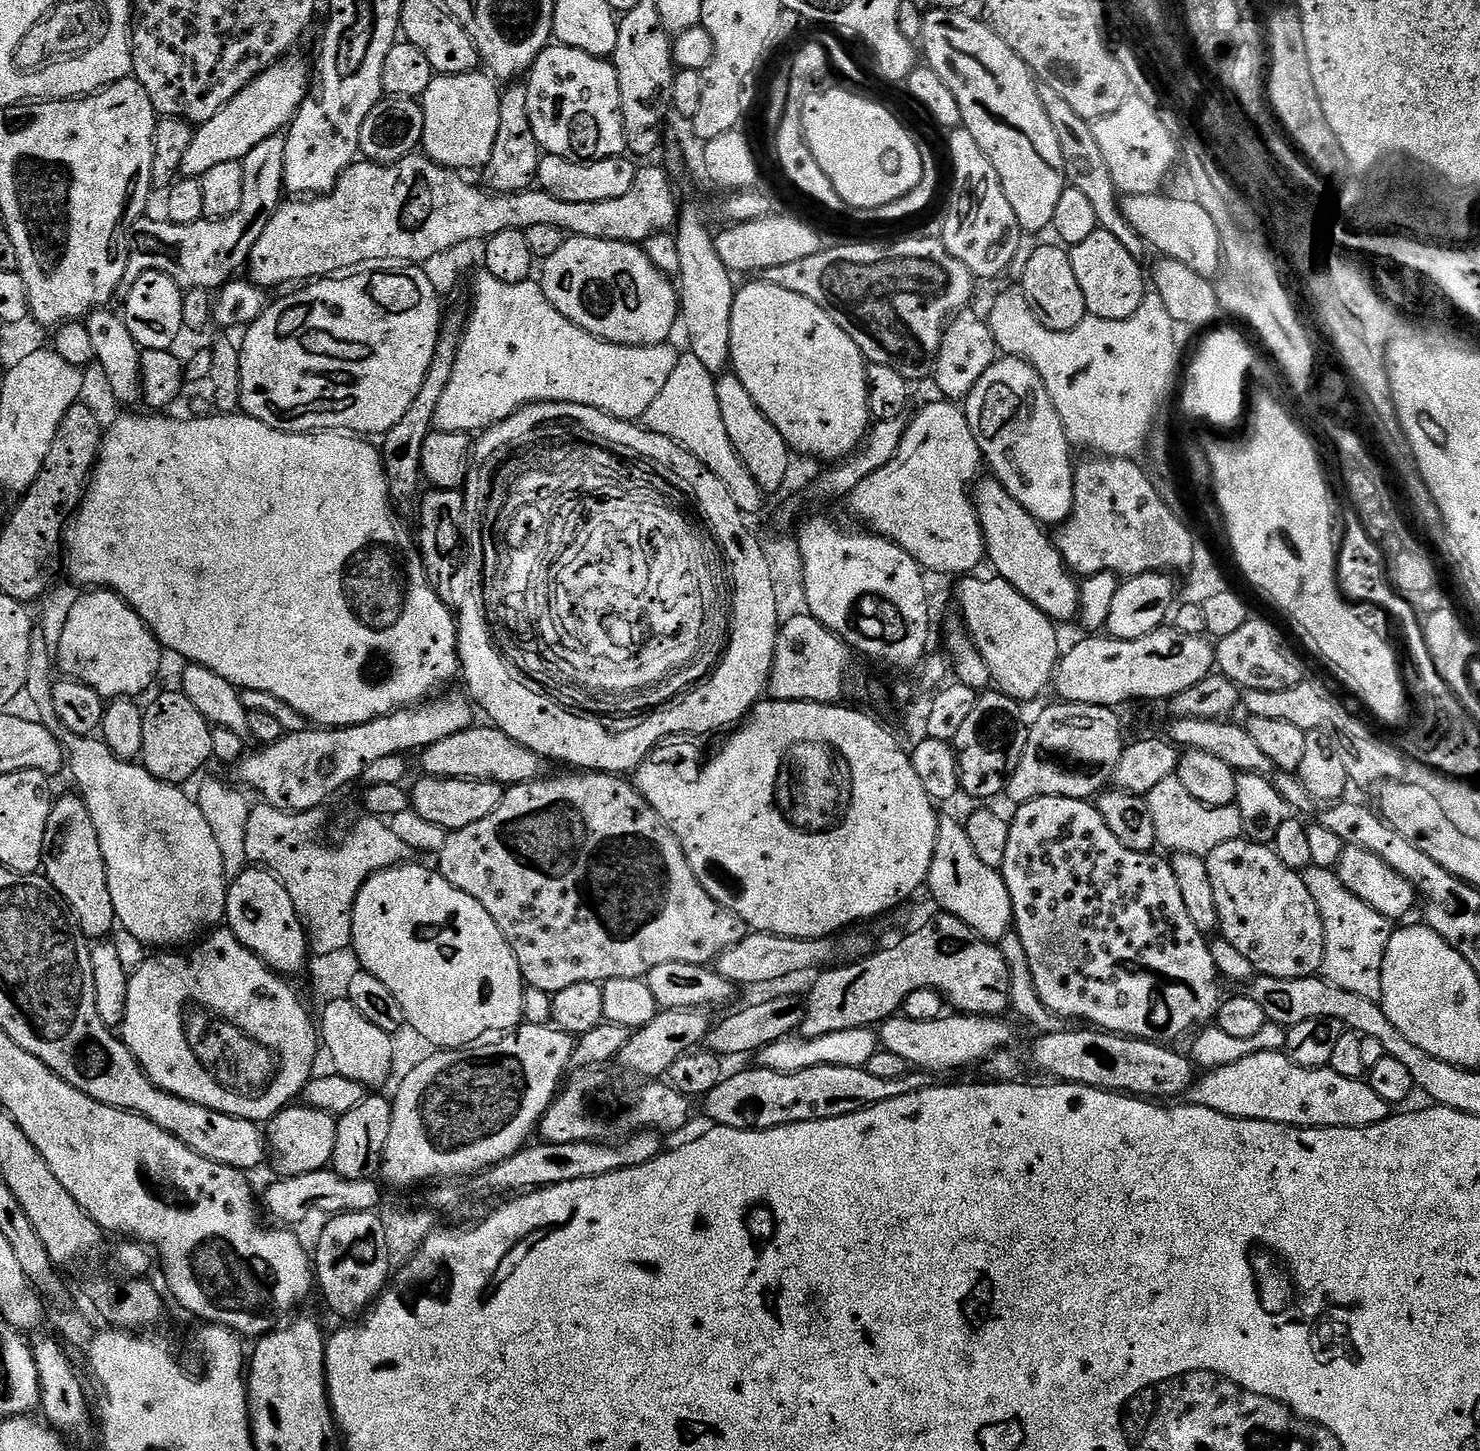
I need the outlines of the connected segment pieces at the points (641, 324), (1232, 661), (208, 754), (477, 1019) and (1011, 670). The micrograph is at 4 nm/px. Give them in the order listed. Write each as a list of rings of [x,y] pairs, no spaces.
[[[569,235],[562,246],[558,246],[558,251],[550,254],[550,258],[542,261],[544,268],[538,272],[538,283],[544,290],[544,297],[550,301],[570,322],[574,322],[582,330],[586,330],[597,340],[608,340],[612,344],[629,344],[630,346],[646,346],[647,344],[663,344],[669,339],[672,327],[678,324],[678,292],[671,279],[665,278],[661,273],[652,267],[650,258],[644,254],[643,247],[638,244],[627,244],[626,242],[614,242],[613,240],[603,240],[602,238],[586,238],[585,236]]]
[[[1248,619],[1246,626],[1234,630],[1234,634],[1219,637],[1215,650],[1219,675],[1244,690],[1290,690],[1306,679],[1299,654],[1268,620]]]
[[[183,691],[164,692],[144,708],[142,722],[142,750],[139,759],[143,767],[154,778],[164,783],[184,786],[212,760],[214,738],[213,725],[194,707],[194,702],[184,696]]]
[[[412,863],[376,872],[362,886],[354,902],[351,946],[360,959],[359,967],[390,989],[398,1006],[402,1006],[407,1027],[429,1040],[433,1049],[463,1050],[483,1041],[487,1032],[507,1034],[519,1028],[524,1019],[522,998],[526,985],[502,930],[470,894],[462,894],[439,871],[431,872]]]
[[[964,578],[955,585],[954,600],[960,603],[960,612],[964,615],[963,627],[966,629],[976,648],[986,658],[986,666],[990,666],[992,683],[1001,692],[1005,692],[1017,702],[1032,700],[1040,696],[1044,691],[1051,689],[1054,684],[1056,666],[1060,663],[1062,647],[1056,637],[1057,625],[1038,606],[1034,606],[1010,582],[999,578],[992,580],[972,580],[976,578]]]

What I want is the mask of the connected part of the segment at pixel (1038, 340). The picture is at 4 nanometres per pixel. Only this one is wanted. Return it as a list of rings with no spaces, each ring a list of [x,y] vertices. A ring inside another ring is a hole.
[[[1013,290],[1013,292],[1002,293],[1001,296],[993,302],[992,309],[986,312],[986,319],[990,330],[994,334],[996,347],[1004,356],[1016,356],[1020,360],[1025,360],[1034,370],[1038,370],[1038,374],[1050,394],[1050,402],[1054,406],[1054,410],[1058,410],[1058,418],[1062,422],[1064,432],[1068,435],[1069,441],[1071,441],[1077,449],[1079,449],[1078,447],[1088,447],[1089,449],[1087,451],[1092,454],[1099,454],[1101,456],[1123,456],[1125,458],[1139,457],[1139,452],[1141,455],[1141,453],[1145,451],[1146,441],[1154,432],[1152,423],[1155,422],[1156,415],[1160,412],[1160,407],[1167,402],[1168,395],[1172,392],[1172,387],[1174,387],[1173,392],[1177,387],[1178,372],[1176,376],[1176,367],[1180,364],[1180,356],[1176,353],[1176,332],[1178,333],[1178,326],[1170,318],[1170,310],[1166,310],[1166,302],[1162,302],[1160,296],[1155,294],[1145,295],[1143,302],[1138,306],[1138,310],[1134,310],[1134,314],[1130,314],[1130,318],[1107,320],[1106,318],[1085,315],[1084,320],[1078,322],[1078,326],[1074,326],[1074,330],[1055,332],[1046,326],[1042,326],[1042,322],[1038,322],[1034,310],[1030,306],[1030,302],[1026,302],[1024,293],[1019,290]]]

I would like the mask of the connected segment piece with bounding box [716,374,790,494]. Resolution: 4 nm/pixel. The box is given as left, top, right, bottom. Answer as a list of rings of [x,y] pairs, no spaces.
[[[724,374],[717,379],[716,401],[718,410],[722,410],[722,423],[726,426],[726,434],[730,434],[730,442],[744,468],[750,470],[761,492],[771,494],[778,491],[788,480],[790,449],[782,434],[778,434],[774,422],[770,422],[770,418],[766,418],[766,414],[758,410],[758,402],[750,398],[746,386],[742,386],[742,382],[734,374]]]

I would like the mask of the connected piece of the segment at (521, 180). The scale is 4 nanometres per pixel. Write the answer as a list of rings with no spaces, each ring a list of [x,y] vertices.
[[[509,83],[500,94],[500,109],[498,110],[498,138],[494,138],[494,150],[490,154],[490,162],[484,165],[482,169],[482,175],[484,175],[485,180],[483,183],[485,185],[535,185],[541,155],[542,149],[538,142],[538,138],[534,138],[534,126],[530,122],[527,83]]]

